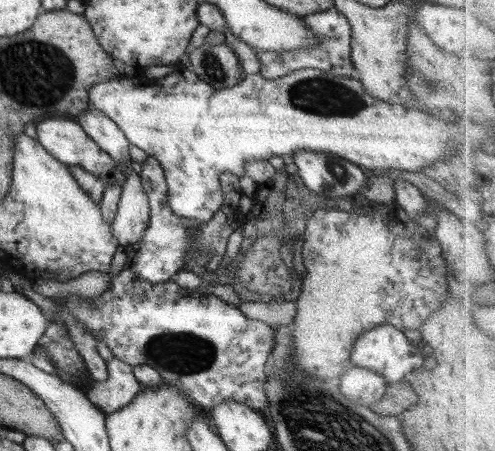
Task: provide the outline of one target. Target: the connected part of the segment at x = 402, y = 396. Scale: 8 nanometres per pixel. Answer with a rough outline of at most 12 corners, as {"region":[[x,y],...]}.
{"region":[[388,384],[385,395],[370,403],[381,416],[399,416],[416,406],[419,395]]}

